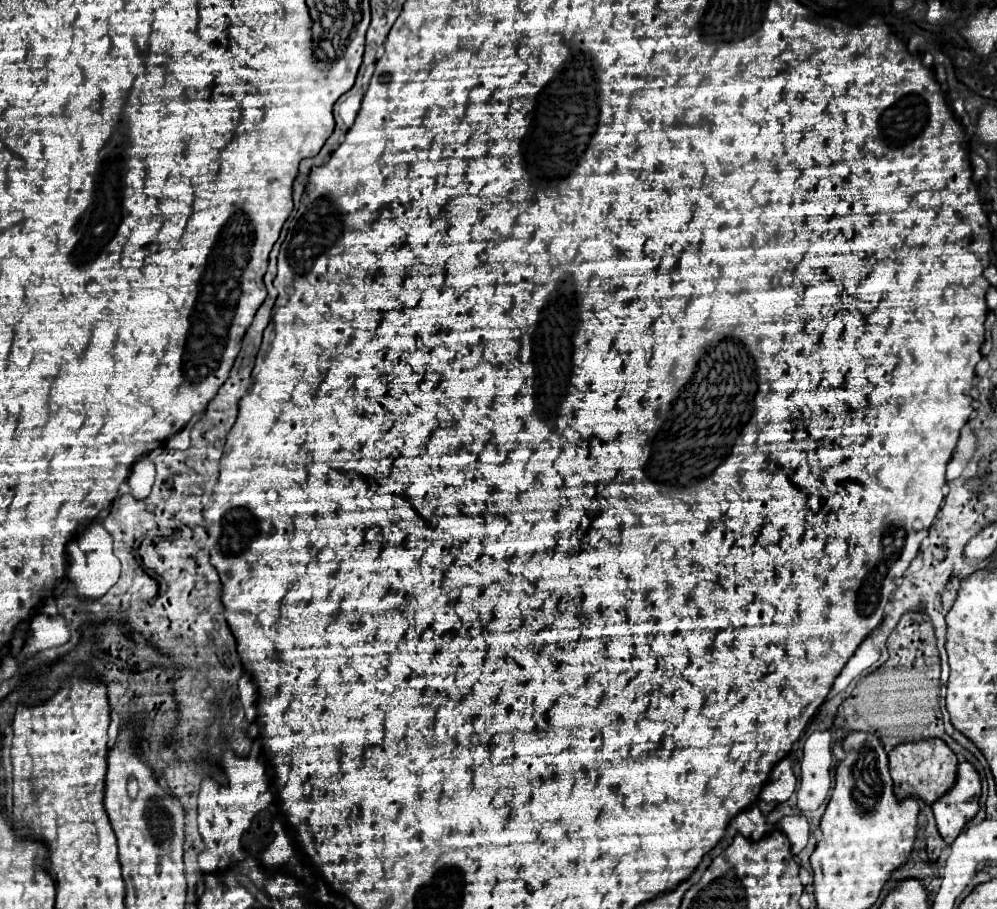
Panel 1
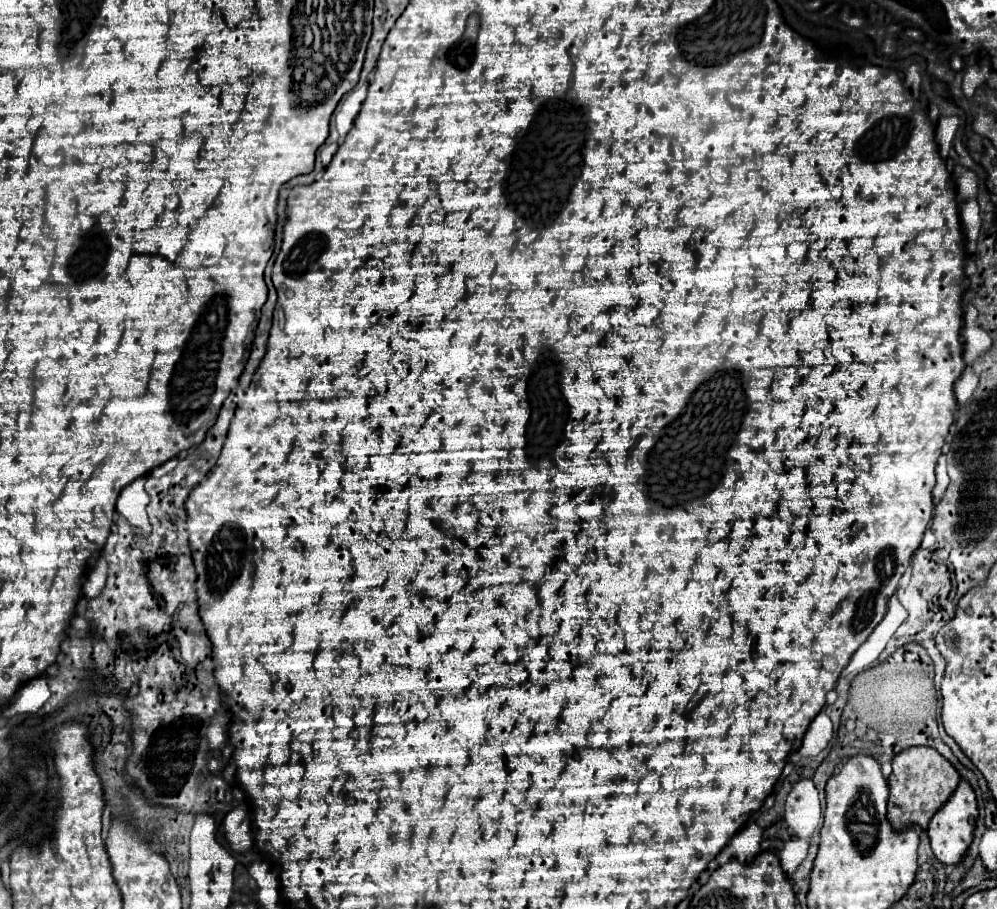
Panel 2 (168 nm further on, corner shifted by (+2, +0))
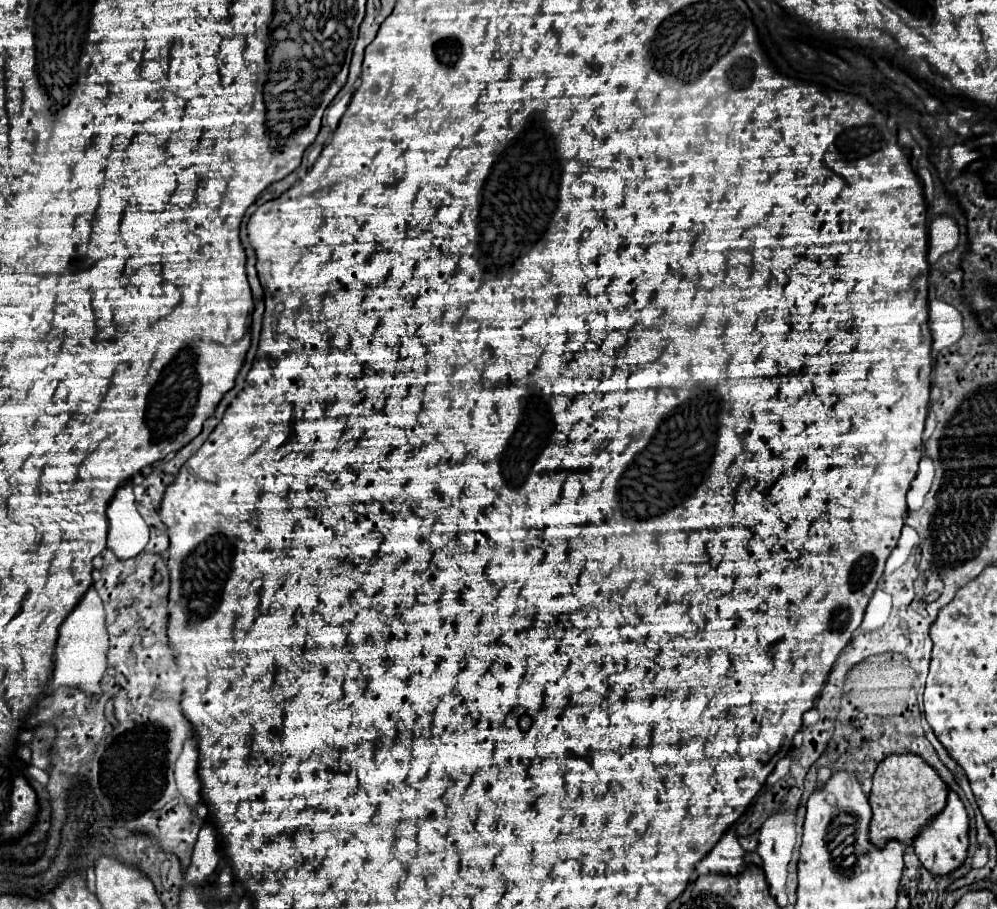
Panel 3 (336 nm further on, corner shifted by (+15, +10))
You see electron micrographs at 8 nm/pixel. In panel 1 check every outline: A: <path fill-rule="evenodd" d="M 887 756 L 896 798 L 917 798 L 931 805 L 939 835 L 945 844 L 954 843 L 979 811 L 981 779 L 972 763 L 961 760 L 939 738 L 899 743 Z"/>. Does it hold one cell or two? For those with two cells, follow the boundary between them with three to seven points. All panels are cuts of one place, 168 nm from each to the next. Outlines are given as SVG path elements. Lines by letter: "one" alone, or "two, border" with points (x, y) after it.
A: two, border (960, 759), (953, 786), (931, 805)

